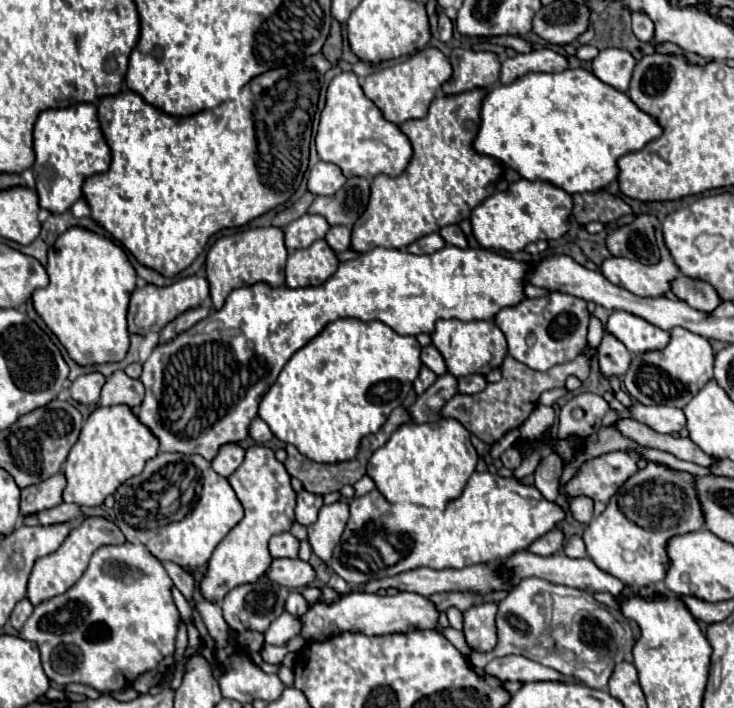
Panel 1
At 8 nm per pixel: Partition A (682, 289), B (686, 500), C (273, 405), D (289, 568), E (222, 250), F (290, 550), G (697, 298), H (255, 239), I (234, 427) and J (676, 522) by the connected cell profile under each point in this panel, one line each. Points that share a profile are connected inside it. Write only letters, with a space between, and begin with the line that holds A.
A G
B J
C
D
E H
F
I

